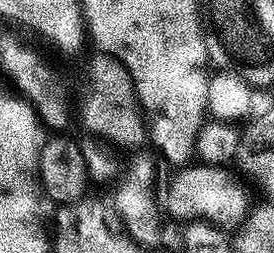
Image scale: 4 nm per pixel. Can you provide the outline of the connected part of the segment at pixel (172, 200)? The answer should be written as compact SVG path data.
M201 162L191 163L189 166L182 166L177 169L178 172L170 180L170 189L167 190L166 204L164 200L164 208L167 213L171 212L176 219L181 222L189 222L192 220L206 220L210 224L219 226L237 226L246 218L248 211L248 203L246 204L246 194L241 186L226 173L225 167L217 164L203 164Z

